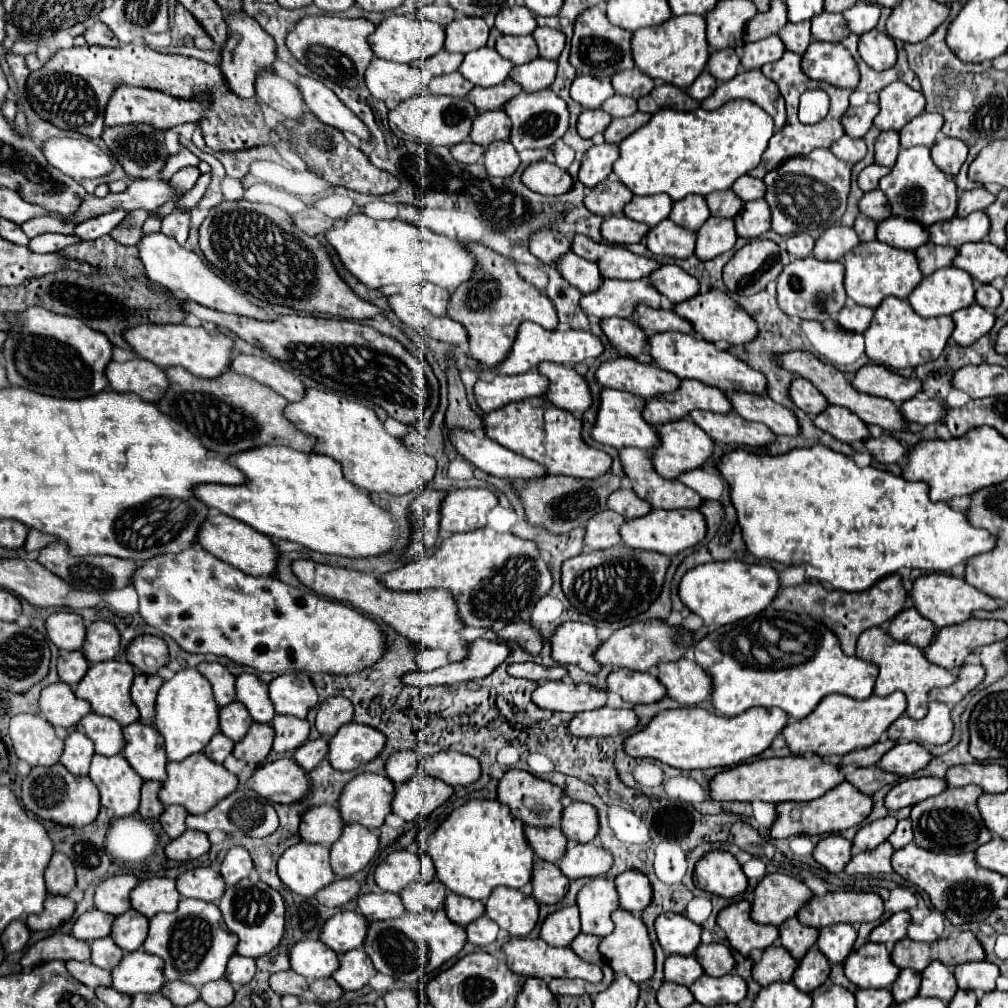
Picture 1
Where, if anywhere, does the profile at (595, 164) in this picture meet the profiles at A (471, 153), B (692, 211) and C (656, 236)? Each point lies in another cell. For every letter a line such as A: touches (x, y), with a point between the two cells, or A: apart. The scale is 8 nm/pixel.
A: apart
B: apart
C: apart

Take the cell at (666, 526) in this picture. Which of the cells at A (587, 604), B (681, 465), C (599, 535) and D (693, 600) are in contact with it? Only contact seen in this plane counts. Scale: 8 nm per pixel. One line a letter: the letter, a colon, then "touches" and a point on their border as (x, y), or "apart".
A: touches (647, 550)
B: apart
C: touches (620, 533)
D: apart

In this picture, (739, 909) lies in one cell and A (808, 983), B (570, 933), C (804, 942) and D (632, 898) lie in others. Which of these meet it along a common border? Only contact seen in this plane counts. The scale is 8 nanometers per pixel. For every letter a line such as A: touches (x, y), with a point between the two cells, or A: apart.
A: apart
B: apart
C: touches (778, 934)
D: apart

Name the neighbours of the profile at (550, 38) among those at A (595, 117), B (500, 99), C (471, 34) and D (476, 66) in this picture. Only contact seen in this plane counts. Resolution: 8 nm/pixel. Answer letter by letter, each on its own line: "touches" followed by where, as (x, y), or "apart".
A: apart
B: apart
C: apart
D: apart

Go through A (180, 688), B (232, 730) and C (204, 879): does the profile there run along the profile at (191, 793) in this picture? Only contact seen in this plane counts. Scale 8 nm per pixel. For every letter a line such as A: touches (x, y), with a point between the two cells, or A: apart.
A: touches (184, 757)
B: apart
C: apart

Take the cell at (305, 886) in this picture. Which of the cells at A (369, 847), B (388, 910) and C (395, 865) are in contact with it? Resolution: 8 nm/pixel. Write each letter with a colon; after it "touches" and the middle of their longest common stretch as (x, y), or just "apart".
A: touches (330, 862)
B: apart
C: apart

